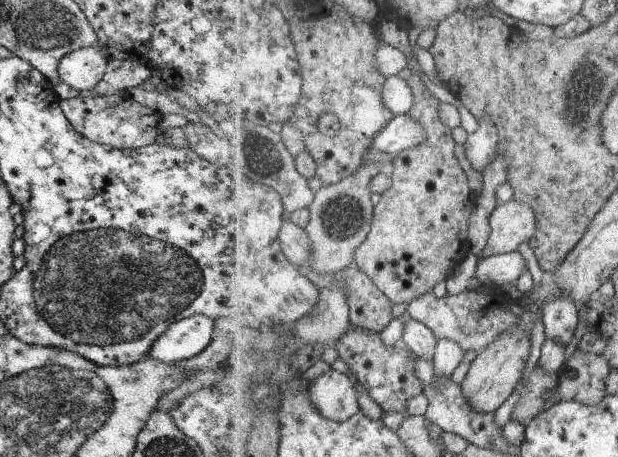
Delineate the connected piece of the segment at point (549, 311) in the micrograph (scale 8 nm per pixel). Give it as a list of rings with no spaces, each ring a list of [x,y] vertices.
[[[561,296],[549,300],[544,306],[542,315],[545,337],[565,346],[573,337],[579,325],[581,305],[572,296]]]

